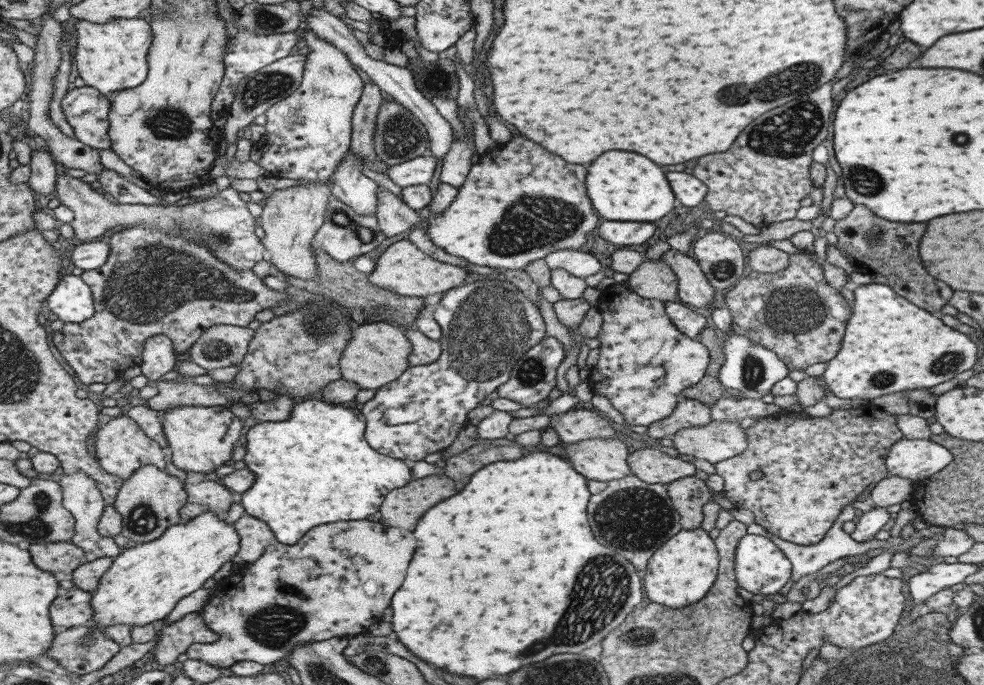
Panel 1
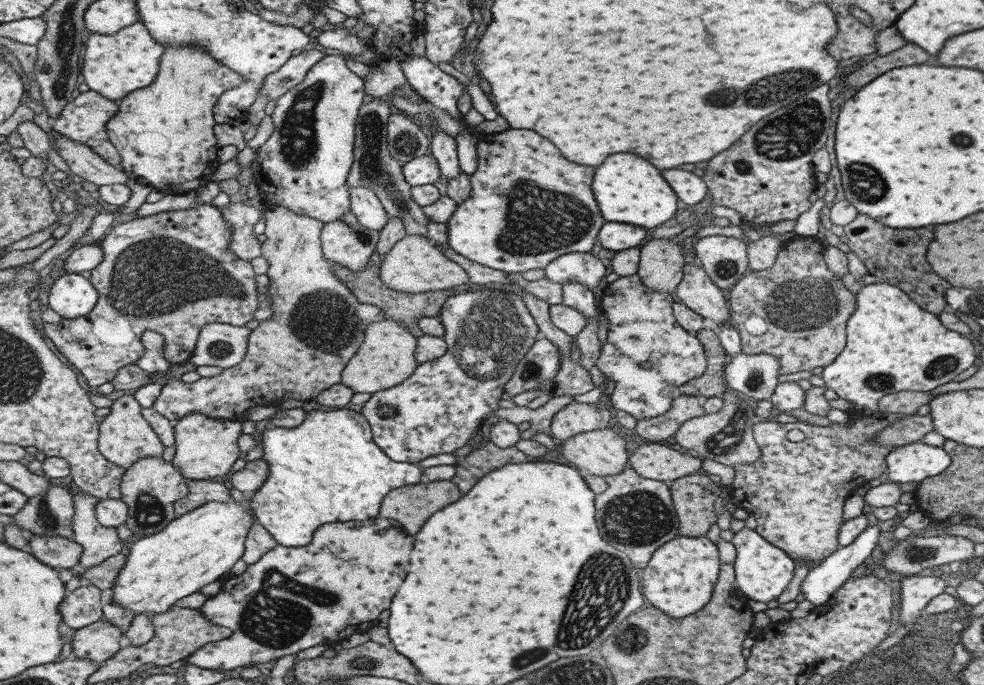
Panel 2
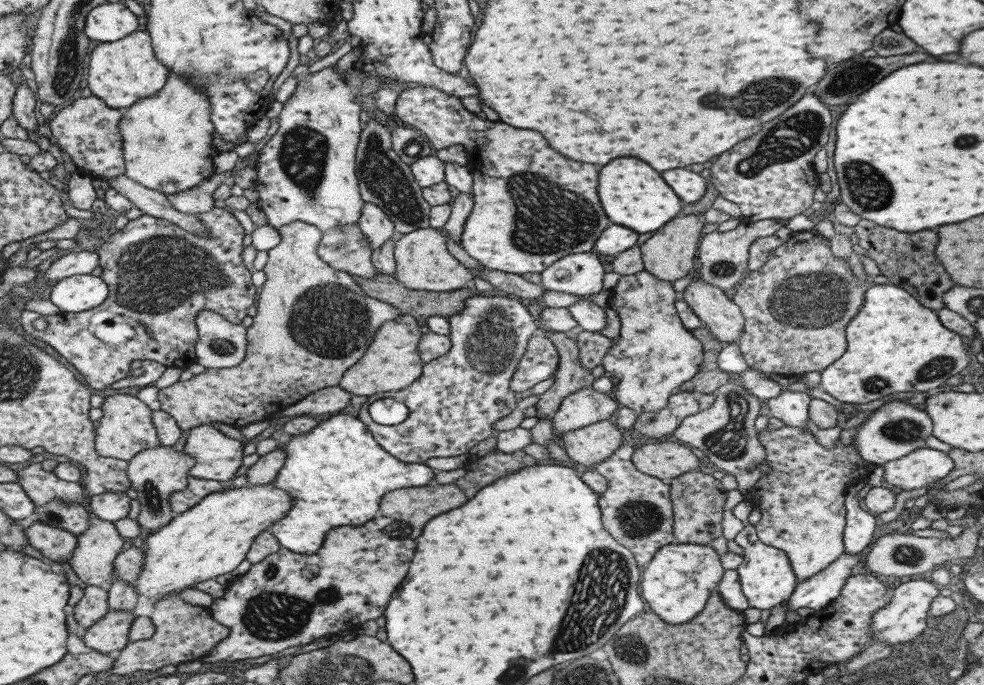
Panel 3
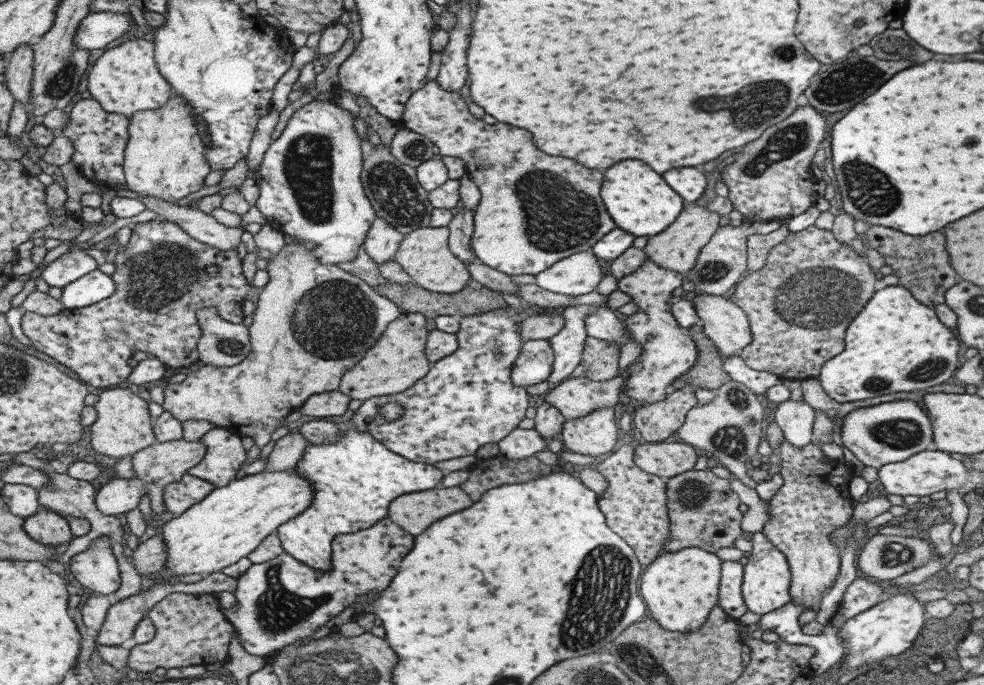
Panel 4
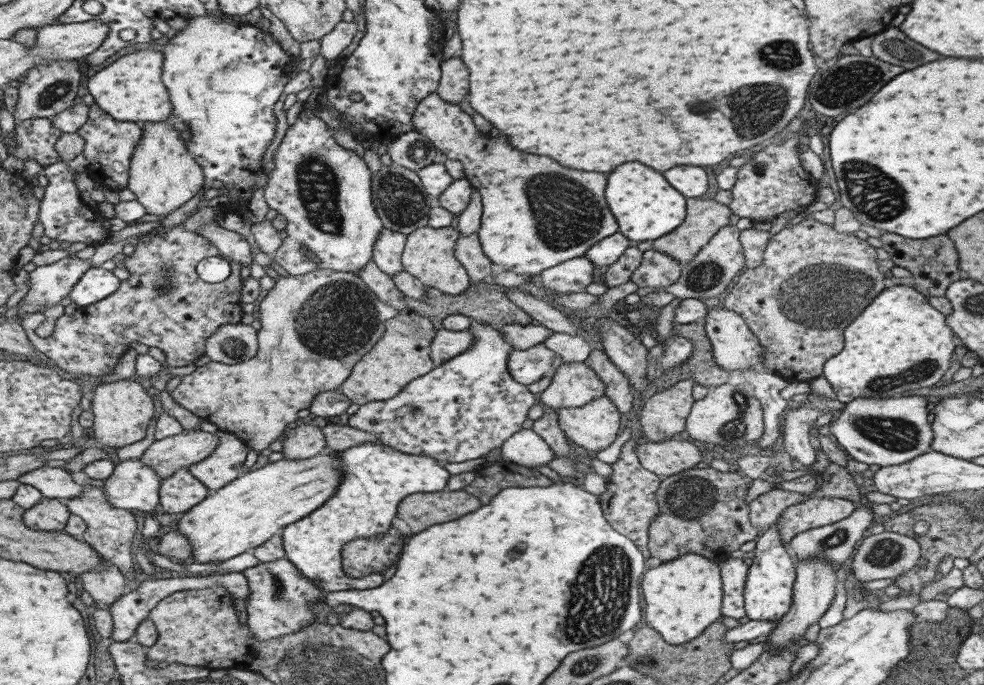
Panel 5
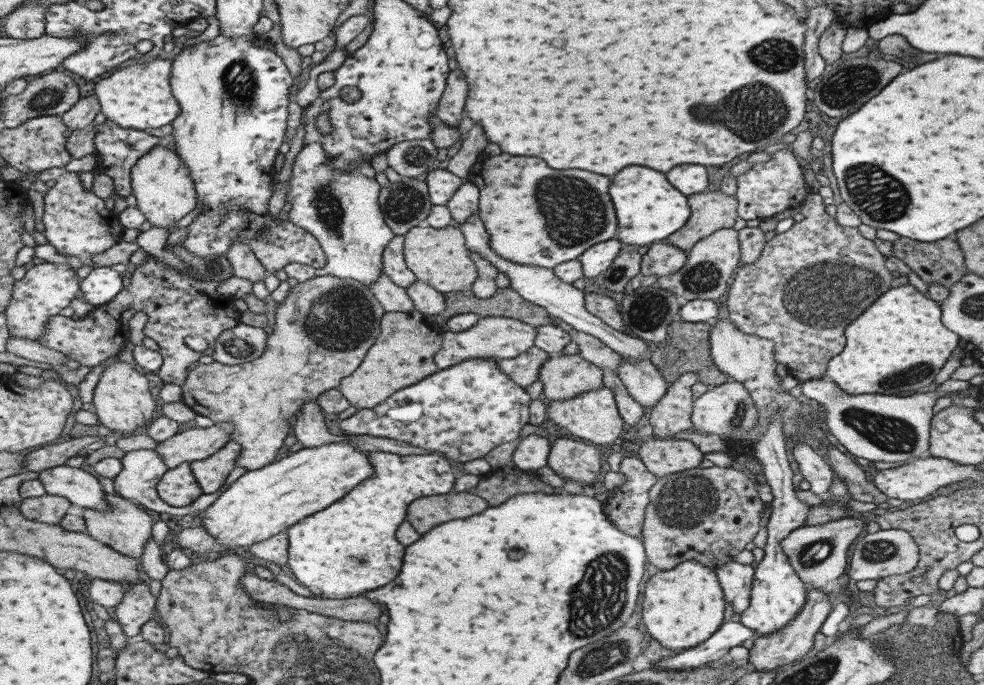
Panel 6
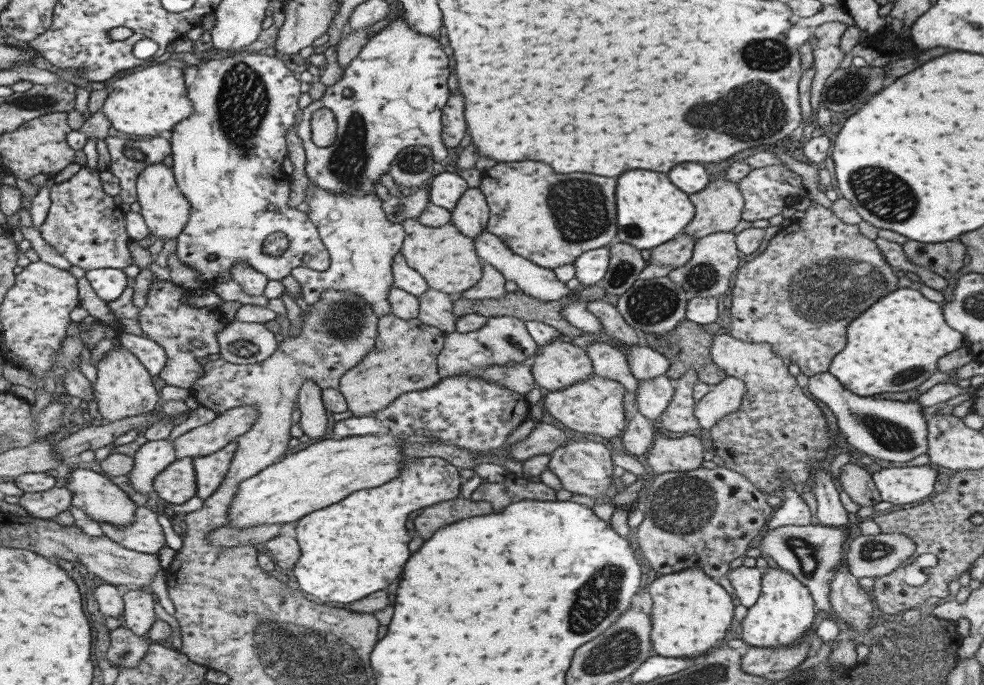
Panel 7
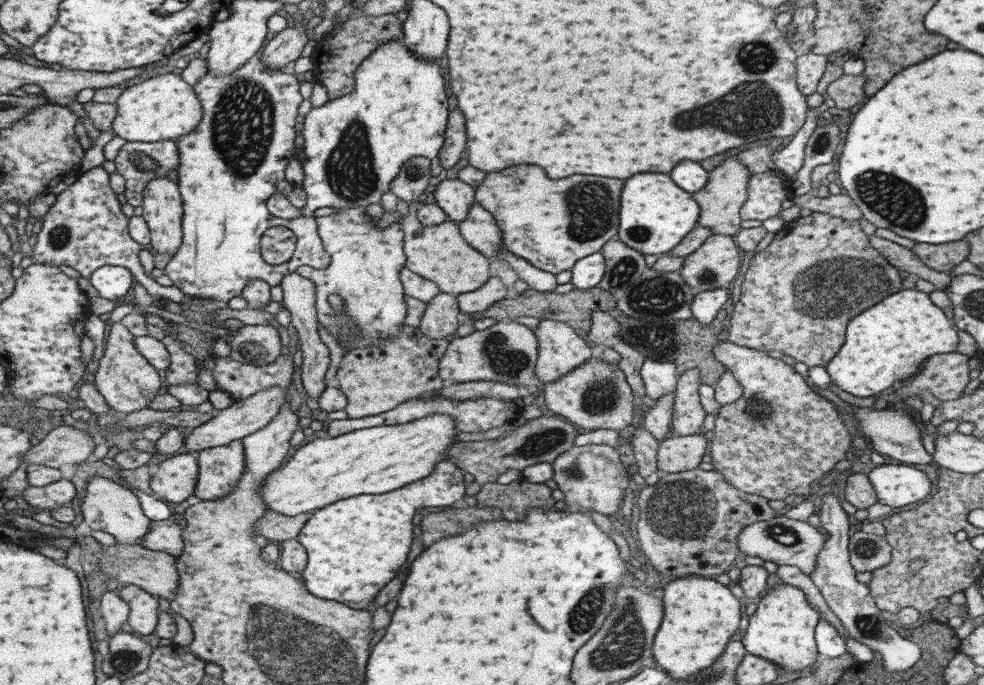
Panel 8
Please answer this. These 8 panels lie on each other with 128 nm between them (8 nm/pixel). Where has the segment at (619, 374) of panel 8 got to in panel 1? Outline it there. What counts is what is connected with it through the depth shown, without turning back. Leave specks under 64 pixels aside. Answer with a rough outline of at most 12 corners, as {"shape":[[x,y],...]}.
{"shape":[[621,436],[582,439],[565,450],[587,480],[631,474]]}

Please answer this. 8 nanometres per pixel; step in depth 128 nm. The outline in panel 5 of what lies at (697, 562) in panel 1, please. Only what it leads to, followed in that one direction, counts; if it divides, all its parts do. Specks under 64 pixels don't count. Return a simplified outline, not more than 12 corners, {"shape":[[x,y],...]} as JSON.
{"shape":[[684,554],[644,574],[646,624],[668,644],[723,616],[719,563]]}

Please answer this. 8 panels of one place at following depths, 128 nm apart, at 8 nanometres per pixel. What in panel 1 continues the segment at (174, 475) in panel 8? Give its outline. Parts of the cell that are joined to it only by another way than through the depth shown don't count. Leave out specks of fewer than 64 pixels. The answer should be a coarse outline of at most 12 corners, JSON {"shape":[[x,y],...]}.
{"shape":[[219,480],[186,483],[180,523],[226,514],[237,495]]}

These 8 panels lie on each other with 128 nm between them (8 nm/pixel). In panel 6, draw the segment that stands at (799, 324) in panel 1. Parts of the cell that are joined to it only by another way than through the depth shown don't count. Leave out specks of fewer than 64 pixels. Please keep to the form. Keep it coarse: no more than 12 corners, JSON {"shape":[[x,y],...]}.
{"shape":[[810,192],[742,264],[728,318],[822,378],[892,289],[887,257]]}

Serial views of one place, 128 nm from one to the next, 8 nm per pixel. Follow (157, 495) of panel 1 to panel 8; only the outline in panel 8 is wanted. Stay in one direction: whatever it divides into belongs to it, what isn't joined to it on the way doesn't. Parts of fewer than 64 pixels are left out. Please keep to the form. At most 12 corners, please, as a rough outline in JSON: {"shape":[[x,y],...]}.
{"shape":[[274,385],[187,430],[195,454],[264,428],[286,404]]}

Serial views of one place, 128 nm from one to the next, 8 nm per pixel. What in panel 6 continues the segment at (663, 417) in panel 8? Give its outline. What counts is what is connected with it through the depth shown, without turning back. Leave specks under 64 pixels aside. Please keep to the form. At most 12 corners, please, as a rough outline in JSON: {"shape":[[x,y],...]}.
{"shape":[[620,356],[618,376],[631,398],[648,409],[670,385],[648,358]]}

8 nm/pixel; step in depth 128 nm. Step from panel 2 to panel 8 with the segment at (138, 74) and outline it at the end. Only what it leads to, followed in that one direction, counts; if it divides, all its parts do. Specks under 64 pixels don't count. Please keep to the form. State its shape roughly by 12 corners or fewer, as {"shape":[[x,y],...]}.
{"shape":[[175,73],[127,87],[111,130],[128,142],[178,141],[204,111]]}

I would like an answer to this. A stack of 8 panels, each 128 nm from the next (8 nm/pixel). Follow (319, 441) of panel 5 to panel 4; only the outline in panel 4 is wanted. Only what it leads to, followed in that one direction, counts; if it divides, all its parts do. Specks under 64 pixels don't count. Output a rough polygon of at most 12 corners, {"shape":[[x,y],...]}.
{"shape":[[288,433],[277,440],[264,471],[294,469],[310,442]]}

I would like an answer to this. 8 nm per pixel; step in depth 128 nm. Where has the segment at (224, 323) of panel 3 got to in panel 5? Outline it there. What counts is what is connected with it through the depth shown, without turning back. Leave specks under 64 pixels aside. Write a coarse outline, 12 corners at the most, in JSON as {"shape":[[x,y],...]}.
{"shape":[[224,324],[205,343],[206,356],[222,364],[254,357],[257,330]]}

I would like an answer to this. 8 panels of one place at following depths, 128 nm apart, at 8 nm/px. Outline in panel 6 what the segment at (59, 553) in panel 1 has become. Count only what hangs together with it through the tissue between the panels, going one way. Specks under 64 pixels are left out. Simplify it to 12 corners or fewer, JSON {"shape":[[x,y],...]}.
{"shape":[[44,493],[17,505],[30,520],[58,525],[72,504]]}

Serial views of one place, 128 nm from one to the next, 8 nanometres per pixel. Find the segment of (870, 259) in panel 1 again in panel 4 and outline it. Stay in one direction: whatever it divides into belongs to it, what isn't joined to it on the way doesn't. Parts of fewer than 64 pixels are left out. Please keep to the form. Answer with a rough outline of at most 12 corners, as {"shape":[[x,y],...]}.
{"shape":[[869,225],[877,250],[926,306],[956,280],[944,234],[924,238]]}

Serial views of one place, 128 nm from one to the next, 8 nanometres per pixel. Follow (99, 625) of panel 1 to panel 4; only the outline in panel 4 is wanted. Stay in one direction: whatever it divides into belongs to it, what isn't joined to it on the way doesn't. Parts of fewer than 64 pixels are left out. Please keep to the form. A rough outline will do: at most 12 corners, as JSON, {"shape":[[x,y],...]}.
{"shape":[[296,469],[215,487],[163,526],[163,580],[248,556],[302,514]]}

